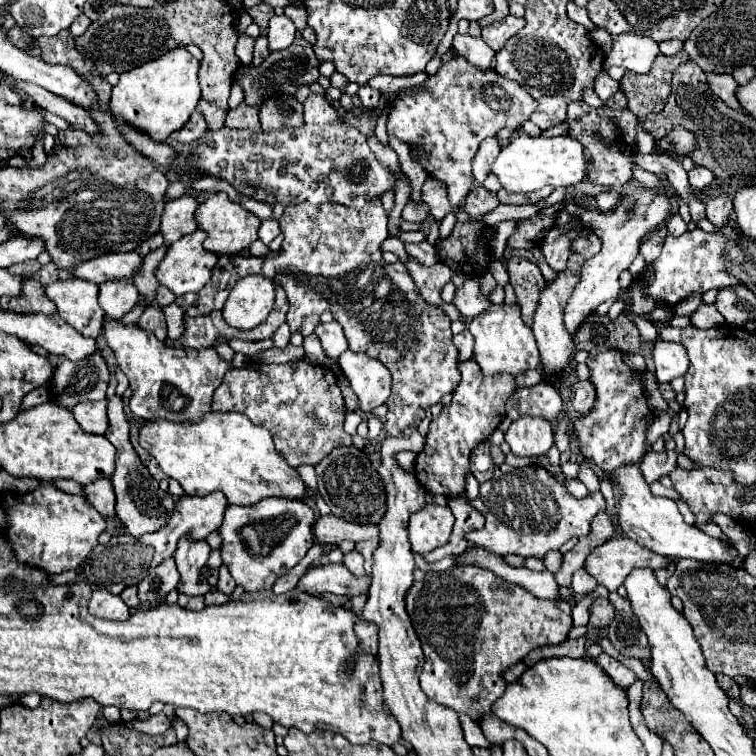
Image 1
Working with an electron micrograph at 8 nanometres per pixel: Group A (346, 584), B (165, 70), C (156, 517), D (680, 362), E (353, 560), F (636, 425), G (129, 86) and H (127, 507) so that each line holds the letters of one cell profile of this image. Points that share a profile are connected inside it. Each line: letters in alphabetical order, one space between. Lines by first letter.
A
B G
C H
D
E
F

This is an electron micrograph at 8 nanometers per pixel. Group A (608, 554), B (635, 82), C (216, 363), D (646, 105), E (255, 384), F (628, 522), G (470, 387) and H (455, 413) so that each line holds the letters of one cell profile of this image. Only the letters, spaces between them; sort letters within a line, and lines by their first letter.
A
B D
C
E
F
G H

